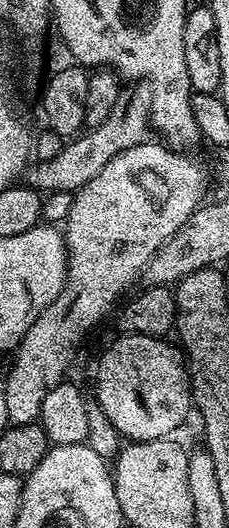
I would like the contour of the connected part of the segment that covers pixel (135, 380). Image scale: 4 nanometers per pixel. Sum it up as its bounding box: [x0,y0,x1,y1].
[94,333,193,441]

